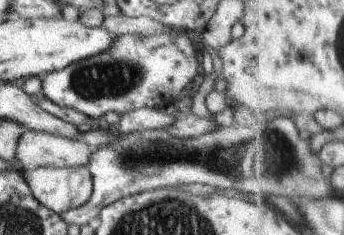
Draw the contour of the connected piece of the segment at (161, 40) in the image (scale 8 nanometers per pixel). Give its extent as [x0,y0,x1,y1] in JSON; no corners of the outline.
[41,30,200,121]

